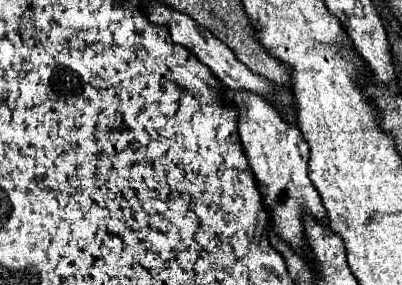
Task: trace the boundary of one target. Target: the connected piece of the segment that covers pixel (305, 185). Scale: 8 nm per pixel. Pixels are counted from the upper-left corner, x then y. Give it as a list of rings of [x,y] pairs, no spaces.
[[[236,90],[232,96],[234,106],[238,108],[238,134],[240,134],[240,142],[244,146],[244,154],[248,158],[248,164],[254,172],[254,178],[258,182],[258,190],[264,198],[264,204],[270,208],[270,216],[272,216],[272,224],[274,224],[274,232],[286,240],[294,250],[298,250],[300,254],[304,254],[304,224],[302,218],[306,214],[314,216],[318,222],[326,222],[326,210],[322,206],[322,200],[318,196],[318,190],[314,188],[314,184],[308,178],[308,146],[306,140],[302,138],[302,132],[288,124],[272,104],[268,104],[266,100],[258,98],[258,94],[250,94],[250,90]]]

